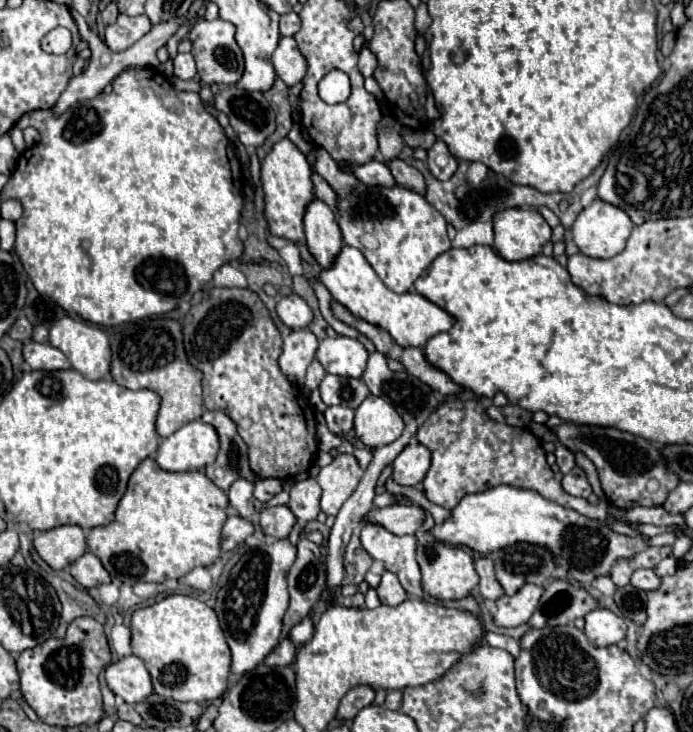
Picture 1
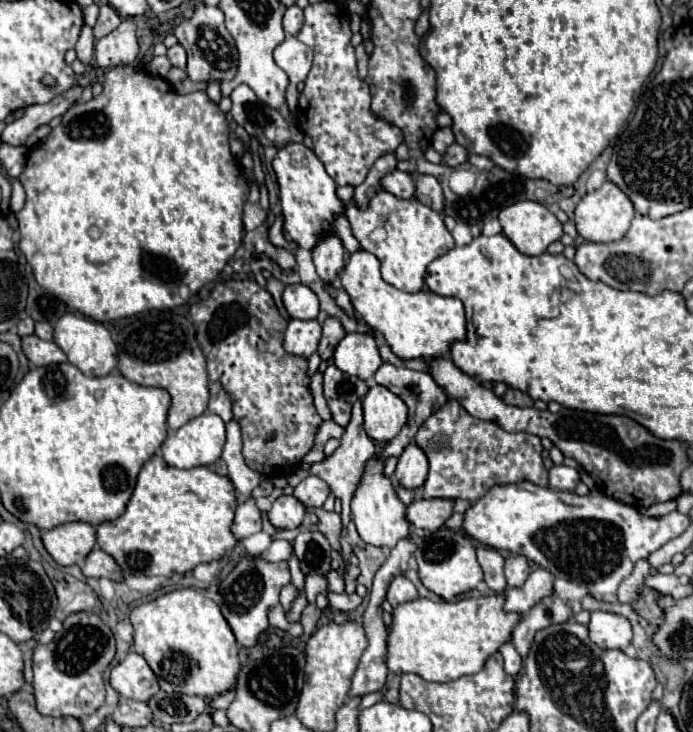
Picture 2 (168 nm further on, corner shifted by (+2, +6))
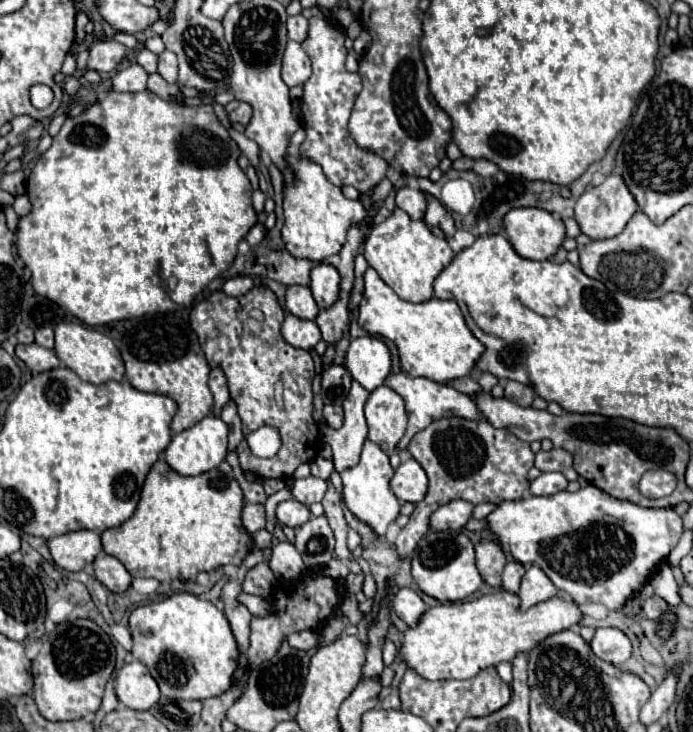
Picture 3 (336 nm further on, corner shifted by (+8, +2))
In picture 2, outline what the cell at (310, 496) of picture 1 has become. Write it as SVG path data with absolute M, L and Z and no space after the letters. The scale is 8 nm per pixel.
M306 476L296 488L294 488L294 496L306 506L306 508L320 508L326 498L328 498L330 490L326 486L324 480L316 478L316 476Z

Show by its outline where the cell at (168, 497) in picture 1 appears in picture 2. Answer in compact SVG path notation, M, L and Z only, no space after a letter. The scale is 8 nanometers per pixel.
M154 454L140 470L136 488L126 504L122 516L112 522L102 522L96 526L98 546L110 554L124 574L144 574L144 576L172 576L192 572L200 562L218 560L224 552L232 550L236 538L230 532L234 520L236 496L234 486L226 476L216 474L206 466L196 466L190 470L178 470L164 462L160 454Z

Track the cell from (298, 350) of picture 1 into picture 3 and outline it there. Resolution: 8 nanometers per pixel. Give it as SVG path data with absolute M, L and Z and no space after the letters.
M288 314L284 318L282 336L288 344L296 348L304 348L304 350L314 348L316 342L322 338L320 328L316 326L314 320L302 320L302 318L296 318L294 314Z

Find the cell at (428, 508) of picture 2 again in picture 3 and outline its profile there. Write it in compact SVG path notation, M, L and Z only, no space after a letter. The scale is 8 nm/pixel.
M452 500L450 504L440 506L432 518L430 518L430 526L434 530L460 530L466 526L466 522L472 518L472 510L474 504L466 502L466 500Z

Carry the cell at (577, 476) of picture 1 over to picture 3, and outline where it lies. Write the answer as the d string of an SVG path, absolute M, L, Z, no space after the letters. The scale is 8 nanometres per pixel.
M544 472L540 474L532 484L530 484L530 494L532 496L550 496L560 490L566 490L568 480L560 472Z

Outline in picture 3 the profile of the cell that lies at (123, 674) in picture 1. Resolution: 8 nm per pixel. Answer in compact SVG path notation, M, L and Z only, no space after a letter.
M134 660L116 674L116 696L132 710L150 710L160 700L160 690L148 668Z

